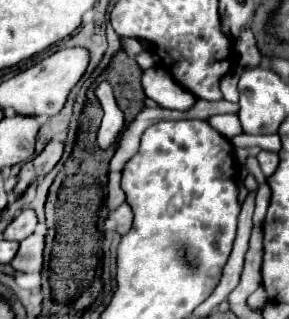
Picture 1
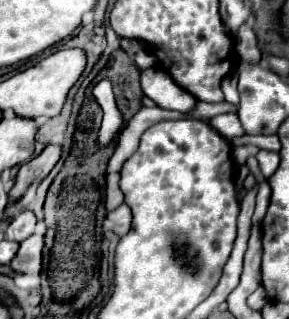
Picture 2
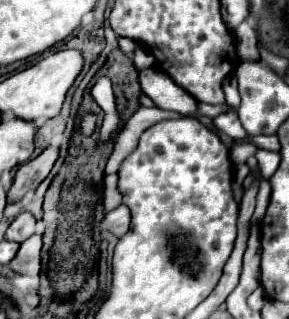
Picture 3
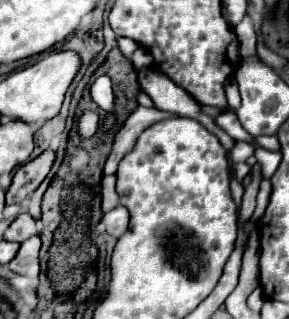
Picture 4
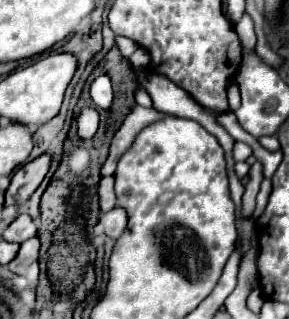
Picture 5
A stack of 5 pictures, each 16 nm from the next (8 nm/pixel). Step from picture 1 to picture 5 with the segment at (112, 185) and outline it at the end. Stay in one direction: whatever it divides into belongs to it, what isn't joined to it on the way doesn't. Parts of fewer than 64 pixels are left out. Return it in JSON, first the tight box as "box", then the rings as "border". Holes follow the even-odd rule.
{"box":[98,176,116,212],"border":[[[112,176],[108,178],[102,178],[98,182],[98,208],[100,212],[108,212],[116,206],[116,194],[112,192]]]}

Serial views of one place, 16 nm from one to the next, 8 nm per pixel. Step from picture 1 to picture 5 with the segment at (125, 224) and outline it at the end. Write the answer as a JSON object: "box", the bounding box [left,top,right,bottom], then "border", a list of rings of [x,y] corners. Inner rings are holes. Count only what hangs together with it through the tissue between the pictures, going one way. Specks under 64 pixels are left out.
{"box":[98,208,128,240],"border":[[[112,208],[110,212],[100,214],[100,218],[98,218],[98,224],[102,226],[104,234],[114,240],[120,238],[120,234],[126,230],[126,222],[128,222],[128,218],[124,216],[122,208]]]}

